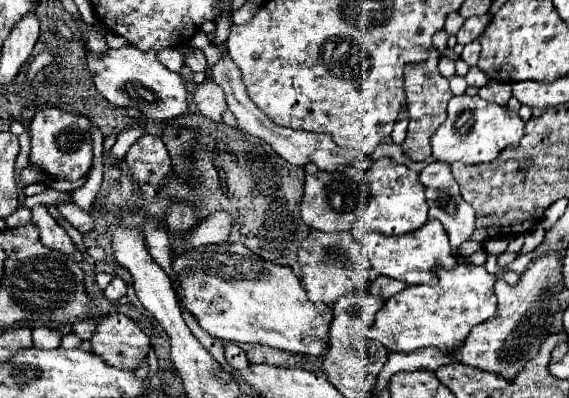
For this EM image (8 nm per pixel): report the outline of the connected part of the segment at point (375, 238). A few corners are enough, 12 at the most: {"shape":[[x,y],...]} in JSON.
{"shape":[[438,220],[362,236],[376,270],[406,284],[436,284],[456,258]]}

